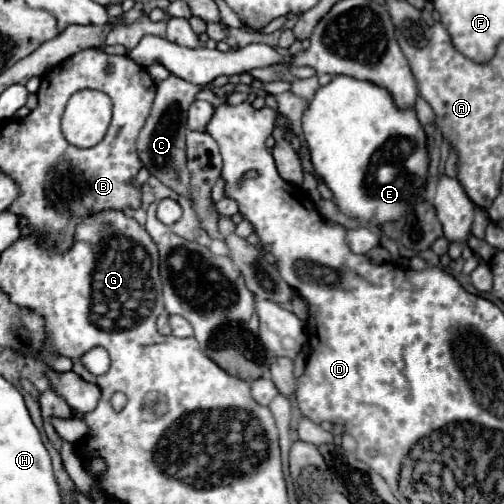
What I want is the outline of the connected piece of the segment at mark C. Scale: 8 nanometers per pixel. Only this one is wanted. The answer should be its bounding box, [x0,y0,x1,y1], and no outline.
[136,75,198,199]

